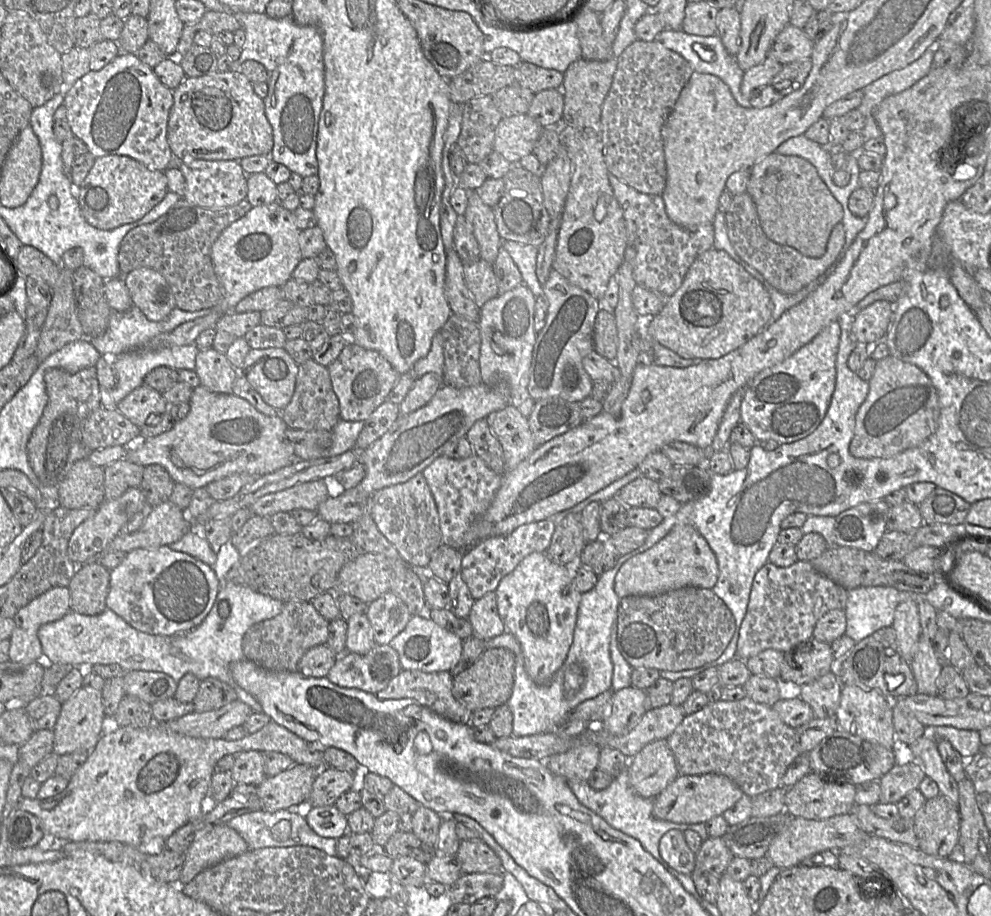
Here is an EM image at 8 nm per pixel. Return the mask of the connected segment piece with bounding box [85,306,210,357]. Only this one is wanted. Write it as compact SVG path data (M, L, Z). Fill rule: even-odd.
M132 306L130 309L124 312L118 312L111 308L111 314L109 318L109 325L105 333L99 337L93 339L85 339L89 341L92 346L100 352L102 356L115 356L126 351L136 350L144 346L149 340L158 334L170 332L180 324L188 321L200 318L207 315L210 309L202 309L198 311L184 311L175 307L167 318L161 321L151 321L141 312L136 306Z

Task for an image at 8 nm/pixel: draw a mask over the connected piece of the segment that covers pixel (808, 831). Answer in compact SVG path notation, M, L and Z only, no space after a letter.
M853 814L836 815L822 820L792 817L788 826L771 841L766 856L774 866L788 869L801 864L804 859L815 853L825 850L839 853L845 847L863 843L869 836L871 835L858 826Z

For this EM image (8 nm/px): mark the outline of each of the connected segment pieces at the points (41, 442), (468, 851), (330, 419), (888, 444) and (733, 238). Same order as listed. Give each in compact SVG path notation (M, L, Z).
M95 367L76 373L52 368L44 375L48 402L27 443L29 464L44 486L58 486L73 464L91 452L81 439L81 422L101 406L100 385Z
M482 839L461 841L456 855L463 874L504 872L499 856Z
M309 359L298 366L296 384L289 404L282 410L281 416L288 427L293 429L331 431L340 419L339 401L336 396L328 368Z
M891 355L876 361L869 392L856 413L849 452L856 458L891 458L922 444L936 430L940 415L937 391L924 371Z
M748 192L734 195L725 212L729 240L738 256L762 274L764 279L783 294L795 294L822 276L837 260L845 243L842 223L835 225L830 233L825 253L819 258L803 255L796 249L770 240L762 230L756 206Z

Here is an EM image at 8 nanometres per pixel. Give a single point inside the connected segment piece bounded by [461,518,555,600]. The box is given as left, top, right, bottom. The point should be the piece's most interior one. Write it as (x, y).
(484, 564)

